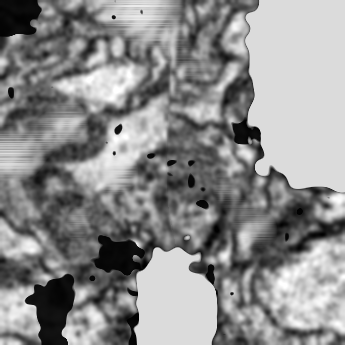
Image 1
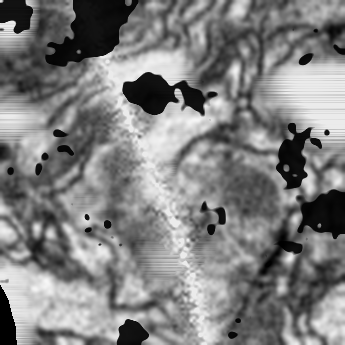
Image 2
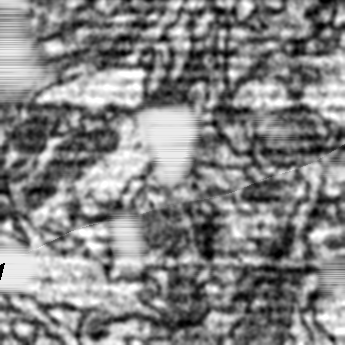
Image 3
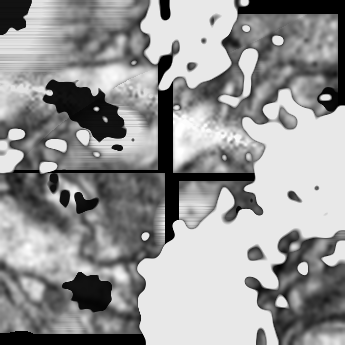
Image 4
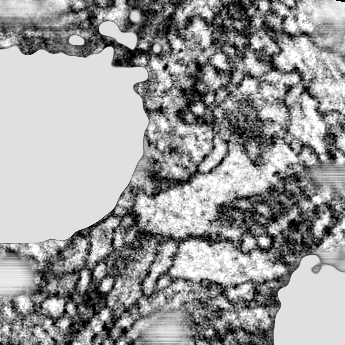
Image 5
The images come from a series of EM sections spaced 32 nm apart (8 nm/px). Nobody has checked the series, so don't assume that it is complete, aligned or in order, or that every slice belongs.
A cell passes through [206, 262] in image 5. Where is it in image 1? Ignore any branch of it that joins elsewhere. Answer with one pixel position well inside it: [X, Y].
[115, 83]

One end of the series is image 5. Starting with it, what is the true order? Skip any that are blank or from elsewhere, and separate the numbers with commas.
5, 3, 2, 4, 1

